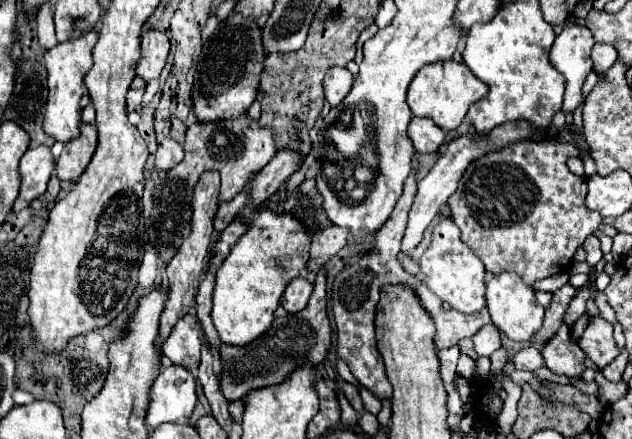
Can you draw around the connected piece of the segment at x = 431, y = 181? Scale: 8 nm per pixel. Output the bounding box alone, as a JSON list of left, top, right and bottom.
[401,125,539,255]

